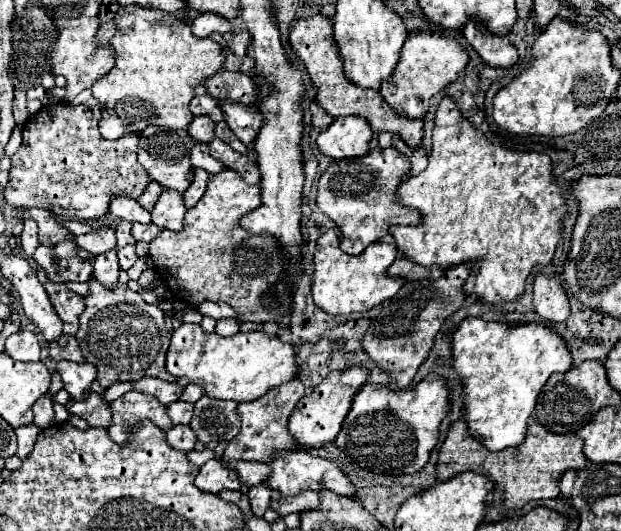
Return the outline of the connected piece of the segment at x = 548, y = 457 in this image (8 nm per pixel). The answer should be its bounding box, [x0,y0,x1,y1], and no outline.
[437,418,587,510]

